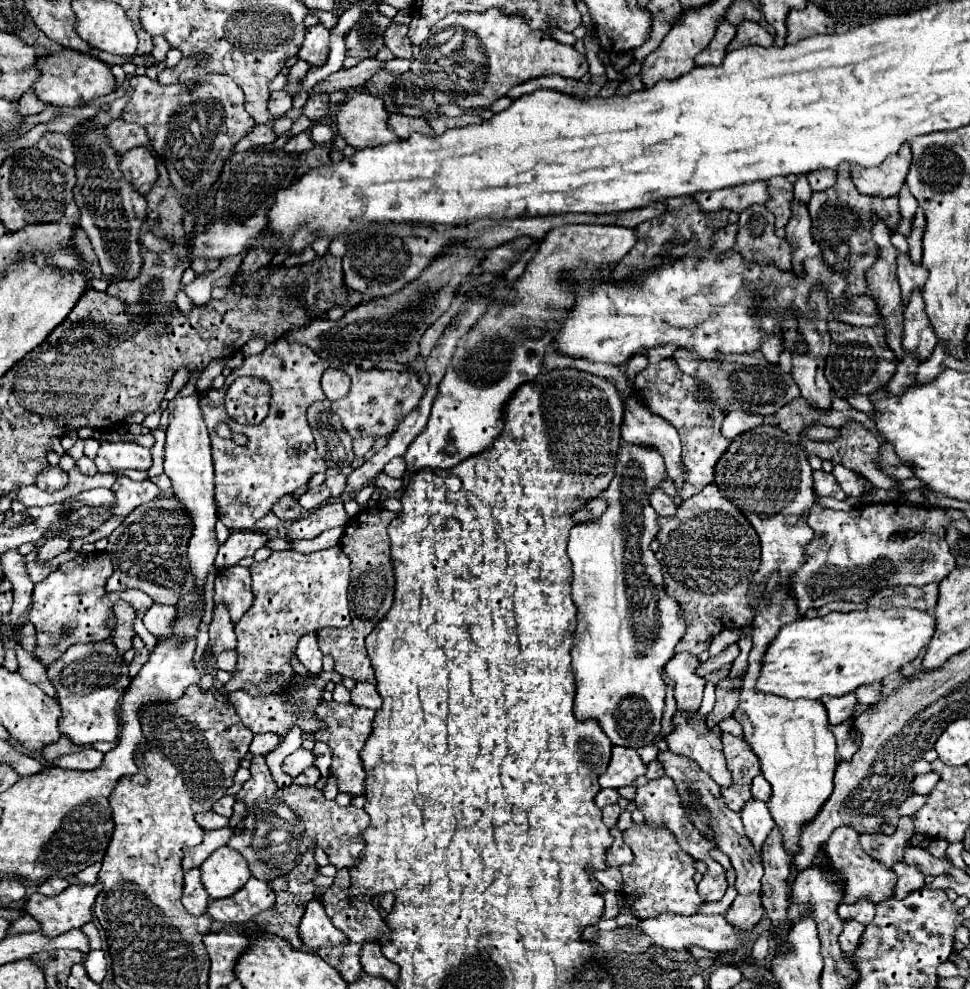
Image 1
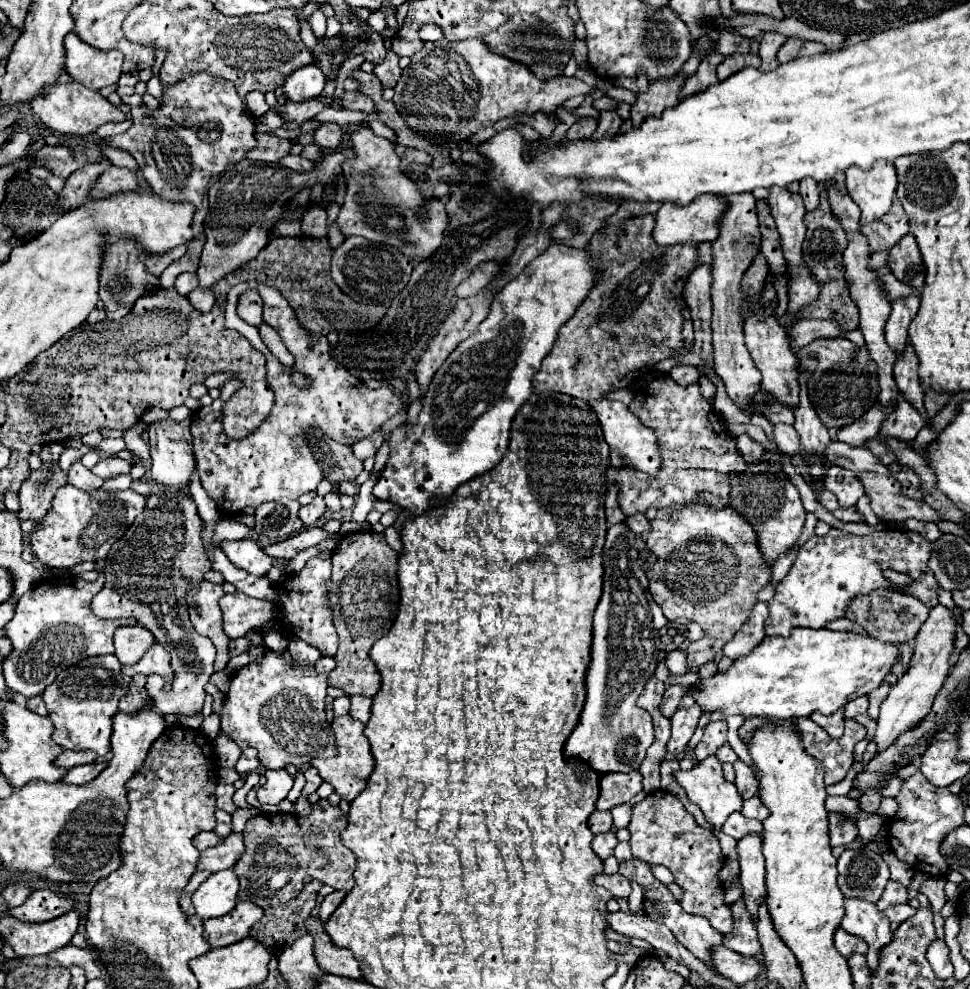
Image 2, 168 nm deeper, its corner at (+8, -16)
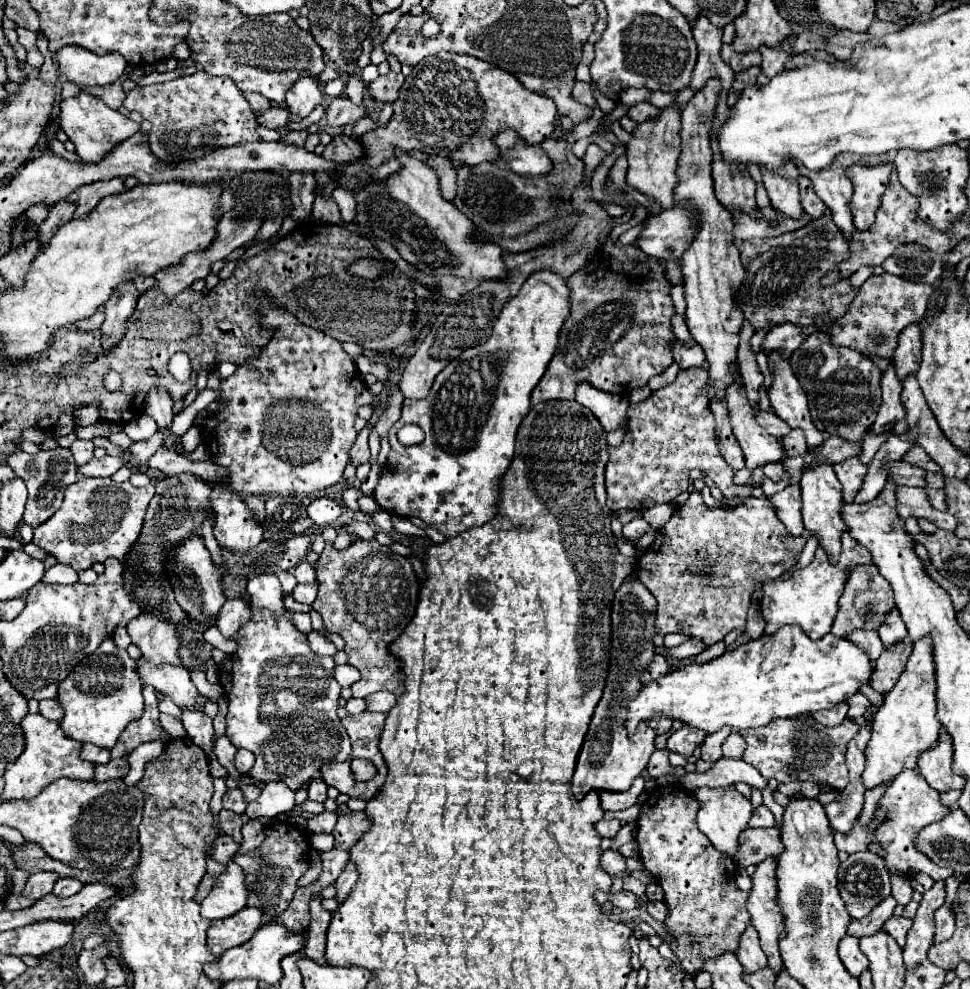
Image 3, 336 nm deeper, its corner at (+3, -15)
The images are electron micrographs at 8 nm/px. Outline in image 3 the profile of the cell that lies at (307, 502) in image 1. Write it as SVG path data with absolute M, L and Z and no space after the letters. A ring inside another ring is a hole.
M316 497L308 505L308 517L318 527L326 527L326 525L336 523L336 519L340 517L340 513L342 513L342 507L336 501L328 499L328 497Z

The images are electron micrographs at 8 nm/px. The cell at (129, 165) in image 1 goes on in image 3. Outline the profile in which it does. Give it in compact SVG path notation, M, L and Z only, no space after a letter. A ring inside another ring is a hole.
M108 179L108 181L96 181L96 183L88 183L84 187L78 187L68 199L72 201L78 201L76 203L76 213L74 215L88 215L90 207L96 207L96 203L102 199L102 197L108 197L108 195L116 195L116 193L122 193L126 187L124 187L124 179Z

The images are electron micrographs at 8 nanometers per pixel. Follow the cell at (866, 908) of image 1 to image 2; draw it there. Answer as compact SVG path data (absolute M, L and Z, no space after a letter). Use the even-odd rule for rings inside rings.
M839 928L835 932L835 948L839 950L839 954L843 954L845 958L849 958L851 954L865 954L867 952L867 944L857 938L857 936L849 936L843 928Z

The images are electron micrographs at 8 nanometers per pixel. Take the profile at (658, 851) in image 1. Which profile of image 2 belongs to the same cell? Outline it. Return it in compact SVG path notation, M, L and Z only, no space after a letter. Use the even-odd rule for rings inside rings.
M633 858L633 860L629 860L629 862L625 862L625 864L619 866L619 874L623 874L623 876L635 880L635 882L643 888L643 892L645 892L645 912L647 912L647 916L653 918L653 920L657 920L657 922L661 922L661 924L665 924L665 926L673 932L673 936L675 936L695 958L699 958L701 962L705 962L707 966L711 966L711 948L723 944L723 934L715 932L715 928L711 928L711 924L709 924L705 918L699 918L699 916L695 916L695 914L683 912L683 908L681 908L679 902L673 898L673 894L651 874L651 870L649 870L649 866L647 866L645 862Z

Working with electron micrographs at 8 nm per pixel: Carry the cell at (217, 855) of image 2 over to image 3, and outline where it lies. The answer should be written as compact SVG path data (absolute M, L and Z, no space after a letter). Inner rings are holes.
M252 819L250 823L246 823L242 827L242 843L240 843L240 849L238 853L248 853L252 849L256 849L264 839L264 825L256 819Z

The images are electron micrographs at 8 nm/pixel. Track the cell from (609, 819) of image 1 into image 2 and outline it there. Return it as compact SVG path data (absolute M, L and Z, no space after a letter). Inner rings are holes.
M605 832L605 834L597 834L591 846L593 846L595 854L597 854L601 860L605 860L605 858L613 856L613 850L615 850L617 842L619 842L619 840L617 840L617 836L615 836L613 832Z

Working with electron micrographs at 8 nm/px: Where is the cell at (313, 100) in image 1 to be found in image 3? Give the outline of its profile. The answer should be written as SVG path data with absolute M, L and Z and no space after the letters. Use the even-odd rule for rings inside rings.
M334 135L332 143L326 145L322 157L328 159L328 161L334 161L334 163L346 163L346 161L356 161L364 155L362 151L362 145L358 141L354 141L352 137L348 135Z

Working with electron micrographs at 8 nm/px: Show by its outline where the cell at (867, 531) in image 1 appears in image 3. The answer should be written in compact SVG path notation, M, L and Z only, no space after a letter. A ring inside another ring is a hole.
M848 531L842 533L842 553L838 563L832 563L828 553L822 547L818 547L810 565L802 567L788 579L774 579L762 587L764 597L760 607L762 617L766 619L766 633L774 633L786 623L796 623L804 629L804 633L810 639L818 641L822 635L830 631L834 623L834 617L838 613L838 599L844 593L846 579L858 565L870 565L870 563L872 563L870 551L866 551L854 537L850 537Z

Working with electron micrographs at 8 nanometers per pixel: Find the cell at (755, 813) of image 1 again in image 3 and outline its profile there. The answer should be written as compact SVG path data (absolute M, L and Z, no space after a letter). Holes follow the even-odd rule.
M772 857L760 861L752 875L752 891L748 897L748 911L752 917L752 925L760 935L760 943L764 953L768 955L768 965L780 973L782 957L778 951L780 935L784 935L784 923L780 909L776 907L776 861Z

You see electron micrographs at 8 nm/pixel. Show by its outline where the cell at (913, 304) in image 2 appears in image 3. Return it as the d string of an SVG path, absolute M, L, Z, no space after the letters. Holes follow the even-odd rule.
M918 323L908 325L900 337L898 337L898 347L894 351L894 363L896 363L896 373L900 377L900 381L908 375L908 373L916 373L918 365L920 365L920 327Z

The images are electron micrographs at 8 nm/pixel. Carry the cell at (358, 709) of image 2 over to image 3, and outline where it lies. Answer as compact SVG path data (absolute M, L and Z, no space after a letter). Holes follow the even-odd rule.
M380 691L380 693L372 693L366 699L366 711L378 711L378 713L386 713L394 707L396 703L396 695L392 695L390 691Z

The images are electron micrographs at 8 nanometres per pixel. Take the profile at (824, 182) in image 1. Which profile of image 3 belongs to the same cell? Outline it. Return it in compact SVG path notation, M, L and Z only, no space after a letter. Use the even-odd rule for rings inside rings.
M800 177L800 199L802 199L804 211L806 211L812 219L818 219L818 217L826 211L824 201L814 193L812 181L810 181L808 177Z

